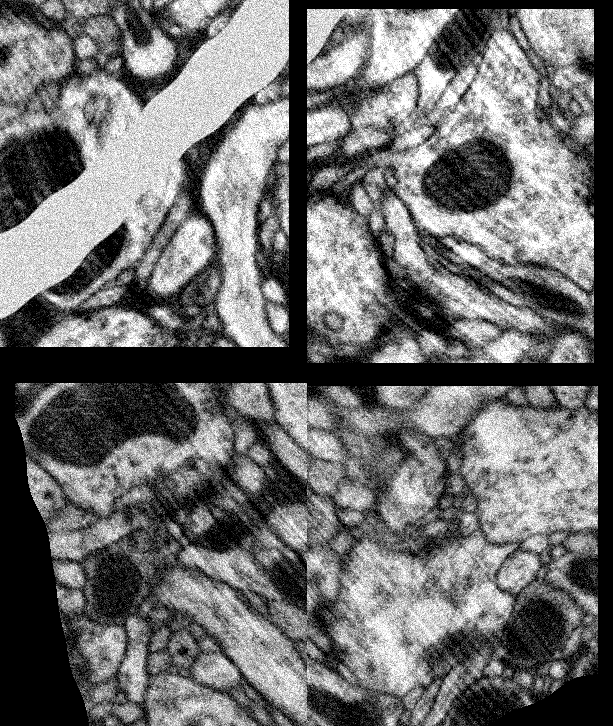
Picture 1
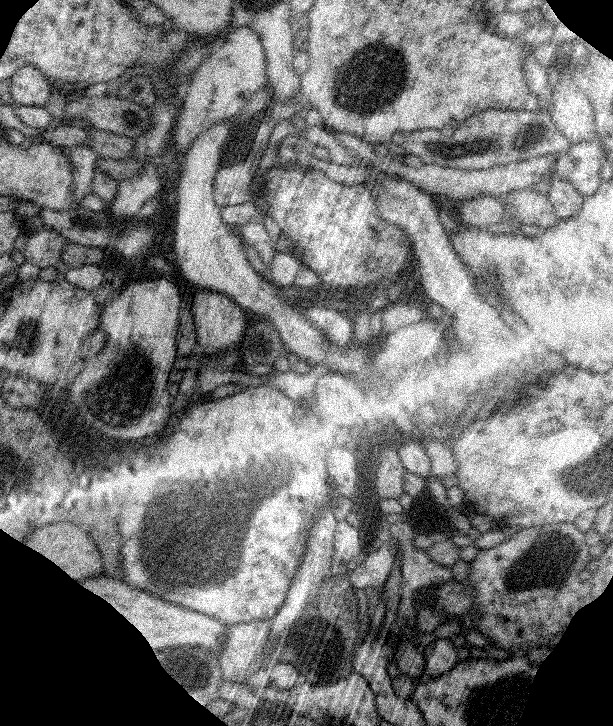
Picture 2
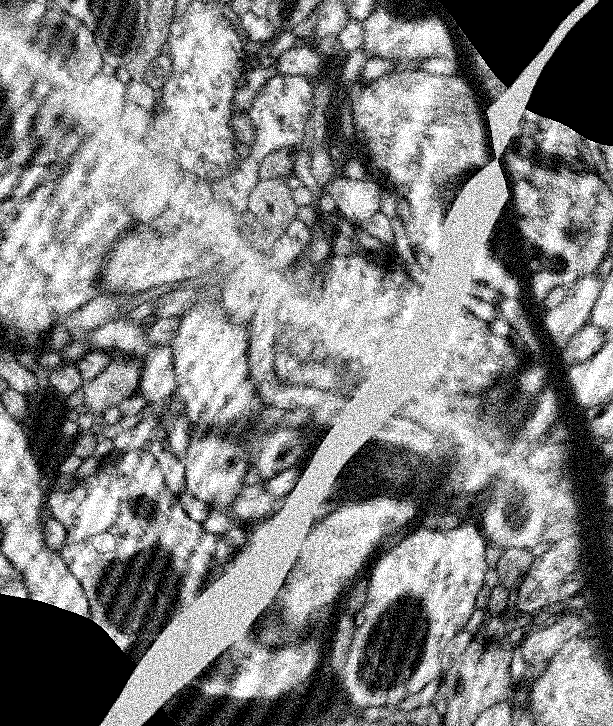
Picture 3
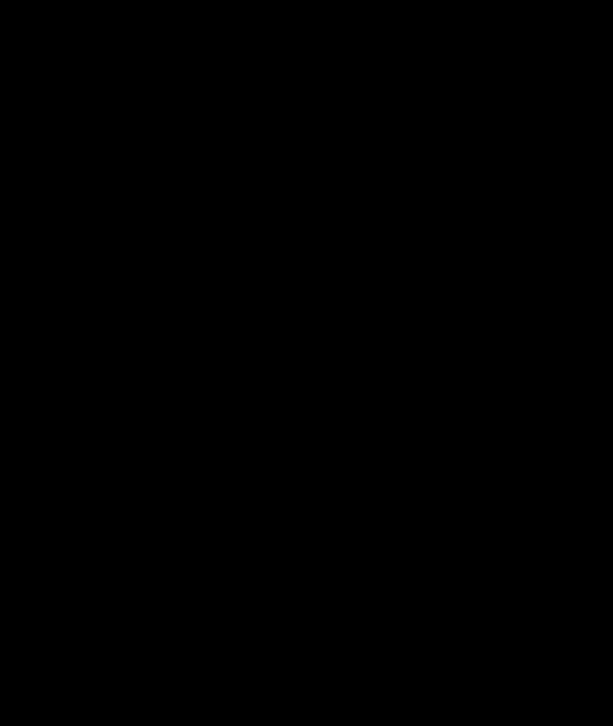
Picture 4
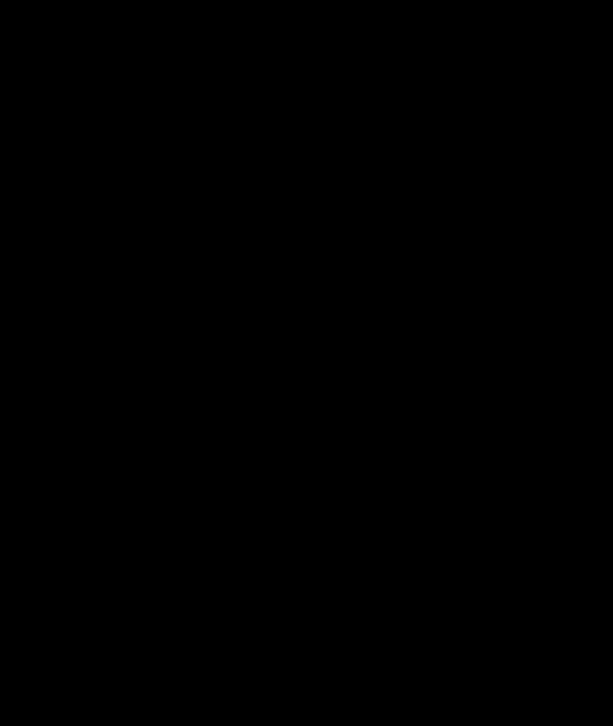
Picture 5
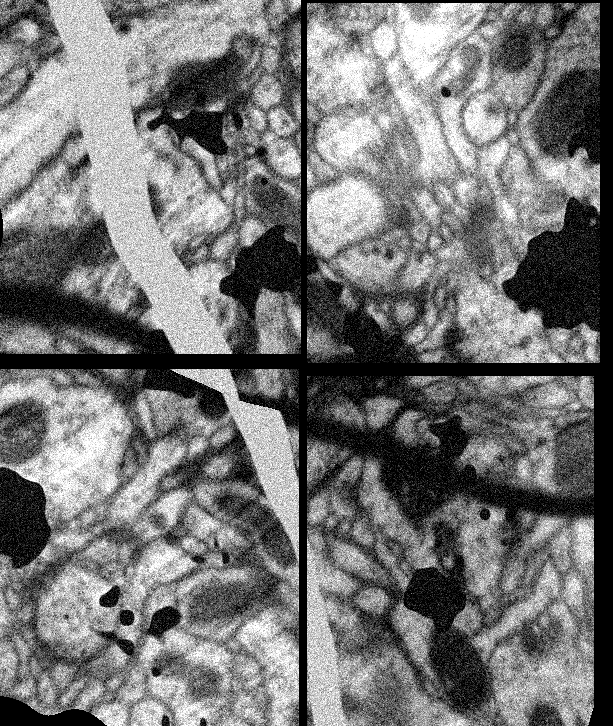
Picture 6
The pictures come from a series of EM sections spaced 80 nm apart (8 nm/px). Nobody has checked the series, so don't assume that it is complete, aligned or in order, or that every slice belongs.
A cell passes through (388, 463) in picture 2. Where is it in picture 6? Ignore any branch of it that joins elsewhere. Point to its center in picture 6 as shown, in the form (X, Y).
(283, 156)

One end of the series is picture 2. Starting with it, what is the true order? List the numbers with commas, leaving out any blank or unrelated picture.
2, 1, 3, 6

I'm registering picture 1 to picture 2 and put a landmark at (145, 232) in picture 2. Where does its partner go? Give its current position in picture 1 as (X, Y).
(158, 50)

